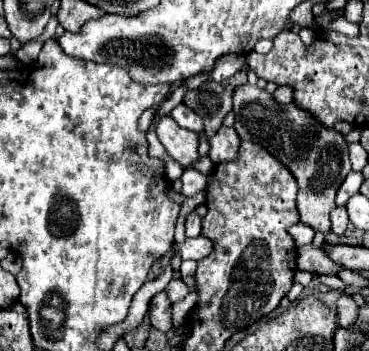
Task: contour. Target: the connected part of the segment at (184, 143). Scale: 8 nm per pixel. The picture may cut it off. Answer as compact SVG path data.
M164 116L158 120L156 132L168 156L176 160L184 170L192 168L192 164L200 158L198 156L198 136L190 130L176 126L176 122L170 116Z

